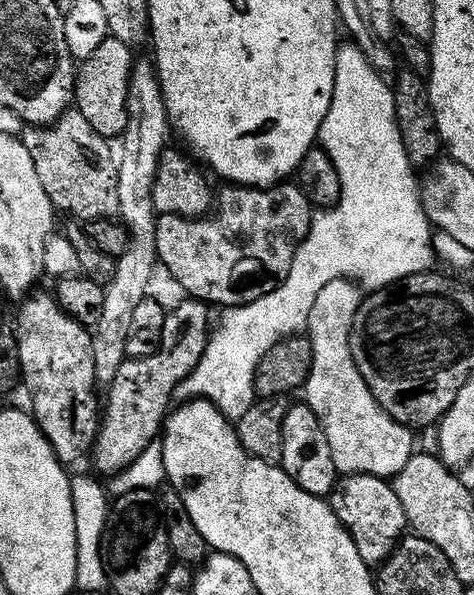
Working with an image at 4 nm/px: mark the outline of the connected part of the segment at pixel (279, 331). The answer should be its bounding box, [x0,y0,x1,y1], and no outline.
[185,42,437,422]

